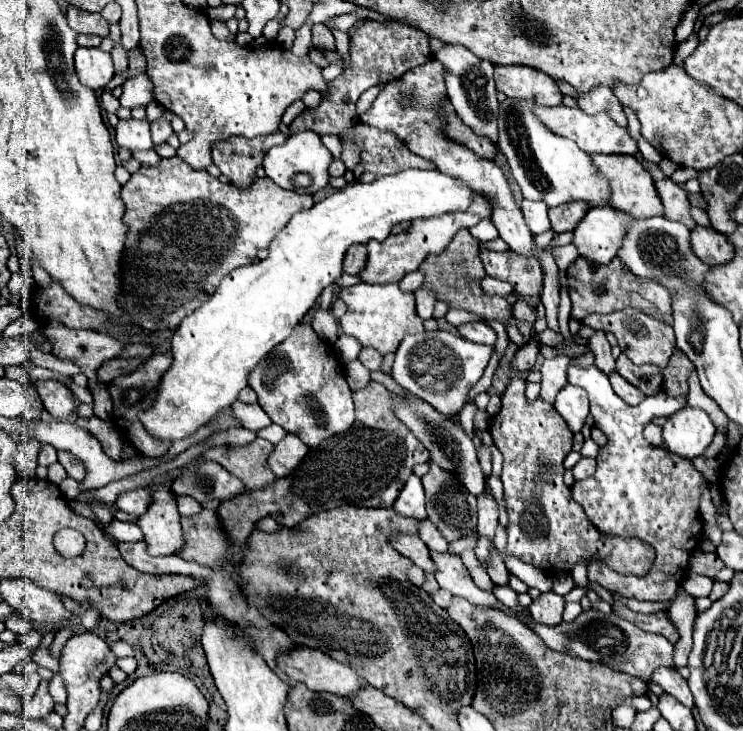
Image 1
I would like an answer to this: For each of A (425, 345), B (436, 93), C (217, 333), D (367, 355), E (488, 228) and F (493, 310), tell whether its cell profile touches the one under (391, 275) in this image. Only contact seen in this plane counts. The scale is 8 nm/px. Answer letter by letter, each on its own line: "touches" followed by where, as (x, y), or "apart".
A: apart
B: touches (488, 203)
C: touches (446, 213)
D: apart
E: touches (479, 221)
F: touches (444, 248)

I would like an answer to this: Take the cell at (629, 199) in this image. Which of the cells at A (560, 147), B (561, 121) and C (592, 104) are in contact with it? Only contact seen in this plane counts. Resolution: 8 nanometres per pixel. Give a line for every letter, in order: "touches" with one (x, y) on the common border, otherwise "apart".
A: touches (603, 176)
B: touches (612, 154)
C: apart

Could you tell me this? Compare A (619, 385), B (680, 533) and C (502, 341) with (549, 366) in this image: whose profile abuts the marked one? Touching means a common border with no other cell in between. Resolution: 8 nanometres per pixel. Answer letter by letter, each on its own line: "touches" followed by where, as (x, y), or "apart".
A: apart
B: touches (566, 371)
C: apart

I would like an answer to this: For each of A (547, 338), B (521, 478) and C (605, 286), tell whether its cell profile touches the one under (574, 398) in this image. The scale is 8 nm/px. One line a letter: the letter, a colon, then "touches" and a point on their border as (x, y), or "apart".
A: apart
B: touches (563, 418)
C: apart

